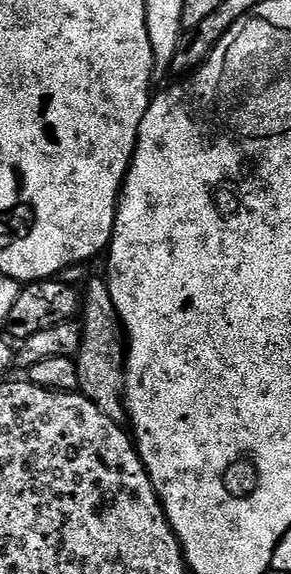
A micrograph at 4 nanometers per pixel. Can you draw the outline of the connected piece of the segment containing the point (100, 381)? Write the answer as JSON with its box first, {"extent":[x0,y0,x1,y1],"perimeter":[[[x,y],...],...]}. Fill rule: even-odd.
{"extent":[74,280,128,423],"perimeter":[[[107,280],[92,281],[82,301],[84,338],[80,354],[74,360],[78,367],[79,392],[83,393],[102,415],[117,423],[128,421],[128,408],[124,405],[124,367],[126,341],[122,336],[122,322],[114,307],[114,299],[108,290]],[[121,337],[121,338],[120,338]]]}

